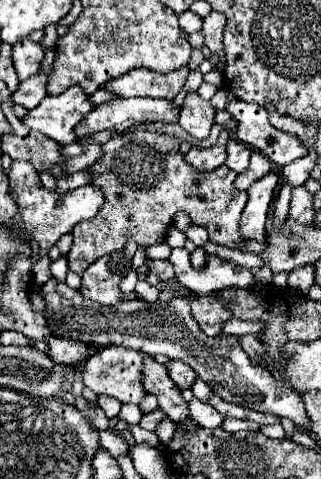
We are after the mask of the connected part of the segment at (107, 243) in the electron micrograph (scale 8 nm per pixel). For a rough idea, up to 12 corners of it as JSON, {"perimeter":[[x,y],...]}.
{"perimeter":[[171,135],[115,137],[89,169],[107,203],[71,231],[71,271],[165,239],[177,211],[243,251],[247,193]]}

